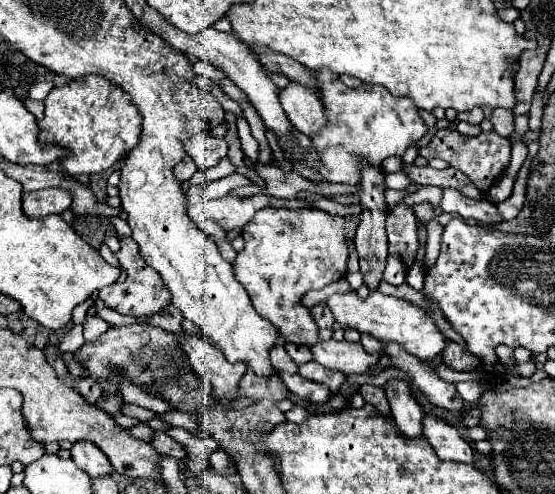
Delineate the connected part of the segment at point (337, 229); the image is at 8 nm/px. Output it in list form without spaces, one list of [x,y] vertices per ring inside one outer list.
[[[263,208],[244,226],[242,238],[246,246],[232,262],[236,278],[248,290],[258,314],[272,322],[288,342],[310,346],[318,340],[318,326],[310,310],[300,304],[300,298],[308,290],[322,290],[346,276],[346,238],[354,236],[356,226],[358,216],[332,216],[308,208]]]

